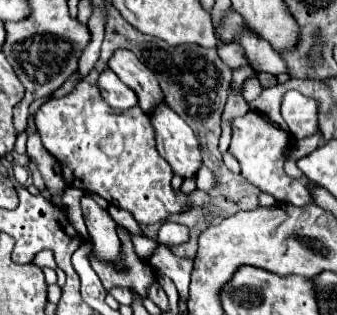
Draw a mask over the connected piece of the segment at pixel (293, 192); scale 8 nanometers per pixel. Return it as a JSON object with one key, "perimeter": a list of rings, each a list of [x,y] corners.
{"perimeter":[[[247,112],[243,118],[233,120],[233,138],[231,138],[229,152],[241,162],[241,174],[253,186],[257,186],[261,192],[271,194],[277,202],[293,204],[293,206],[305,206],[311,202],[307,186],[301,180],[287,176],[283,170],[289,146],[291,146],[291,134],[277,128],[263,114]]]}

